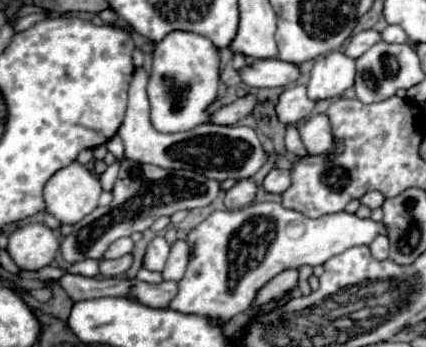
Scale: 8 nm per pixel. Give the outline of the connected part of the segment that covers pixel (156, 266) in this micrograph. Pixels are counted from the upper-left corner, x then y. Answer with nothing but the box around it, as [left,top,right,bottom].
[144,236,170,272]

